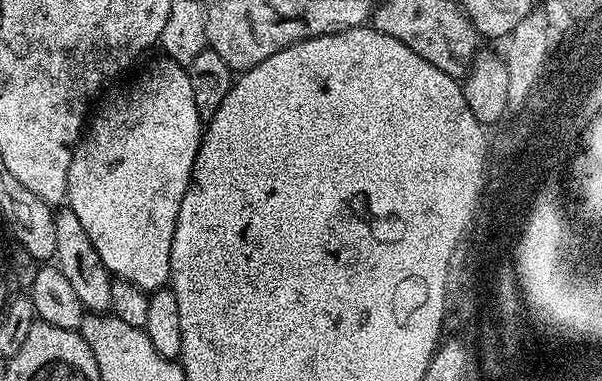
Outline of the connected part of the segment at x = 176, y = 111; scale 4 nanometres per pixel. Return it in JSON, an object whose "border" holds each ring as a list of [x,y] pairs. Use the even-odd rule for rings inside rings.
{"border":[[[160,57],[160,62],[155,62],[135,82],[132,90],[123,90],[116,98],[111,98],[99,114],[92,113],[89,121],[78,142],[75,143],[71,152],[71,163],[69,164],[69,180],[67,181],[66,205],[70,206],[73,212],[77,212],[77,220],[85,227],[91,246],[97,248],[97,256],[101,256],[101,264],[111,276],[116,279],[133,284],[138,290],[150,292],[164,289],[171,280],[171,249],[173,248],[173,232],[175,221],[181,210],[181,200],[191,182],[193,164],[197,160],[199,145],[203,143],[203,132],[205,123],[197,112],[197,103],[193,100],[193,84],[187,74],[187,67],[175,62],[171,58]]]}

